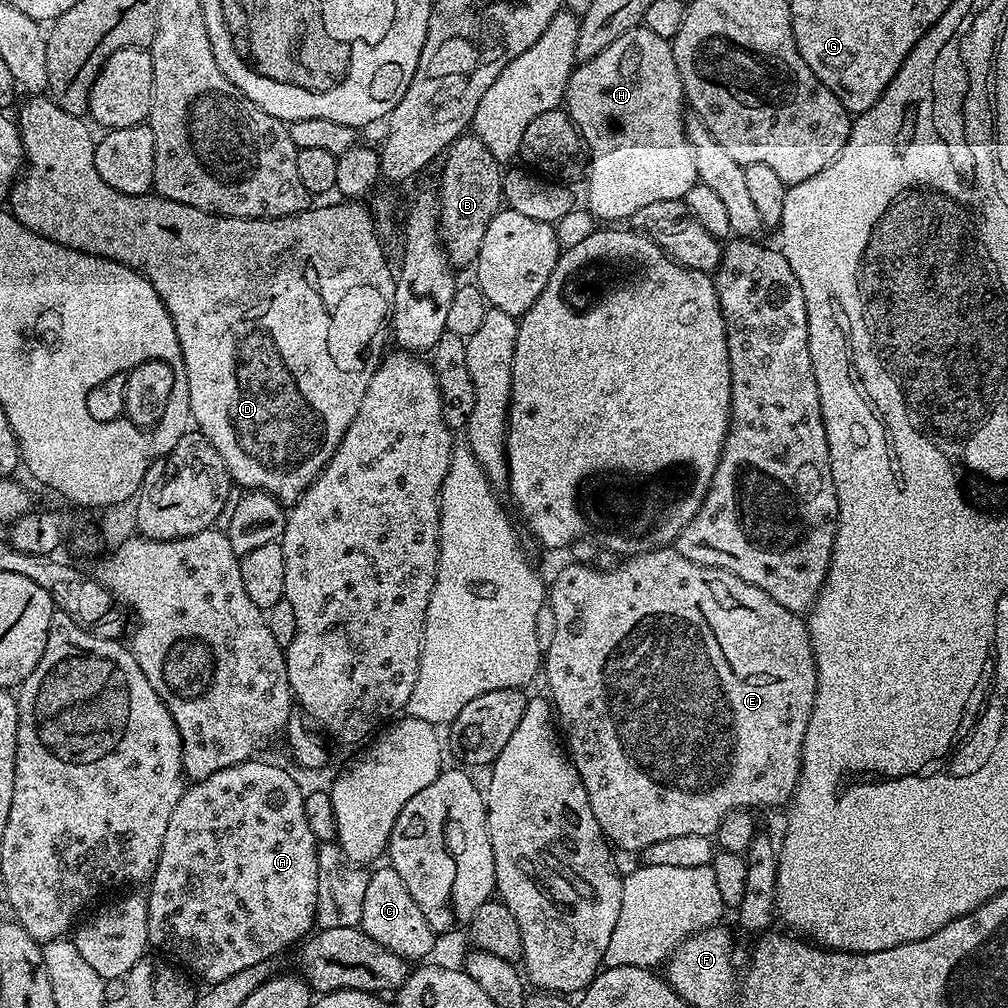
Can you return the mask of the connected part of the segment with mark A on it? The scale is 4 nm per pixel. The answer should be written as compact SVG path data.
M253 758L226 766L226 770L218 770L218 774L210 774L210 778L189 783L184 789L178 806L174 806L174 814L170 814L170 823L166 825L166 838L162 838L162 850L156 863L156 869L150 881L152 889L146 892L148 902L148 943L153 949L161 948L161 953L169 952L181 960L185 969L197 972L208 984L217 984L230 974L238 974L238 970L246 970L246 966L258 966L258 962L272 960L279 952L288 947L299 945L317 927L316 911L318 910L318 841L310 830L310 822L306 822L305 793L300 792L296 780L284 768L276 764L267 764L261 758Z

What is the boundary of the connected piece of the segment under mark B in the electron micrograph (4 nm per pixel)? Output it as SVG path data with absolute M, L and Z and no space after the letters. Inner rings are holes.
M475 134L459 136L448 149L442 163L444 163L444 169L440 172L440 188L438 187L440 239L448 254L448 259L452 261L453 265L471 265L482 246L482 238L486 235L486 226L490 226L490 222L502 207L504 199L502 164L501 161L494 158L494 154L490 154L490 150L486 150L486 142L482 142L482 138L478 138Z

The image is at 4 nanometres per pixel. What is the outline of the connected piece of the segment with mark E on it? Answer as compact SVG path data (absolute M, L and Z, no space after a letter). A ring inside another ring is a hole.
M672 546L640 552L637 556L629 556L619 562L621 564L613 572L603 572L600 566L568 562L568 565L553 578L552 584L550 580L550 587L546 592L546 604L550 612L552 608L552 641L549 644L547 641L546 651L542 656L542 680L544 676L545 682L548 683L549 693L547 692L547 695L550 697L555 715L558 717L559 731L566 741L566 751L572 757L572 764L582 778L582 786L586 786L586 794L590 798L590 810L594 810L594 818L598 818L598 826L604 832L605 840L619 851L621 848L624 852L640 854L645 848L654 846L654 842L663 842L666 838L679 838L681 834L712 836L718 830L722 818L726 818L726 814L731 812L776 808L779 804L784 803L787 805L795 797L796 785L800 783L800 755L804 749L806 726L810 722L812 711L816 705L816 687L818 686L816 659L805 617L801 613L786 610L786 606L774 602L774 598L770 598L770 594L766 594L766 590L758 590L758 586L750 586L750 582L742 582L742 578L738 578L726 570L714 566L702 566L698 562L690 562L690 558L682 558L682 554L678 554L675 547Z

